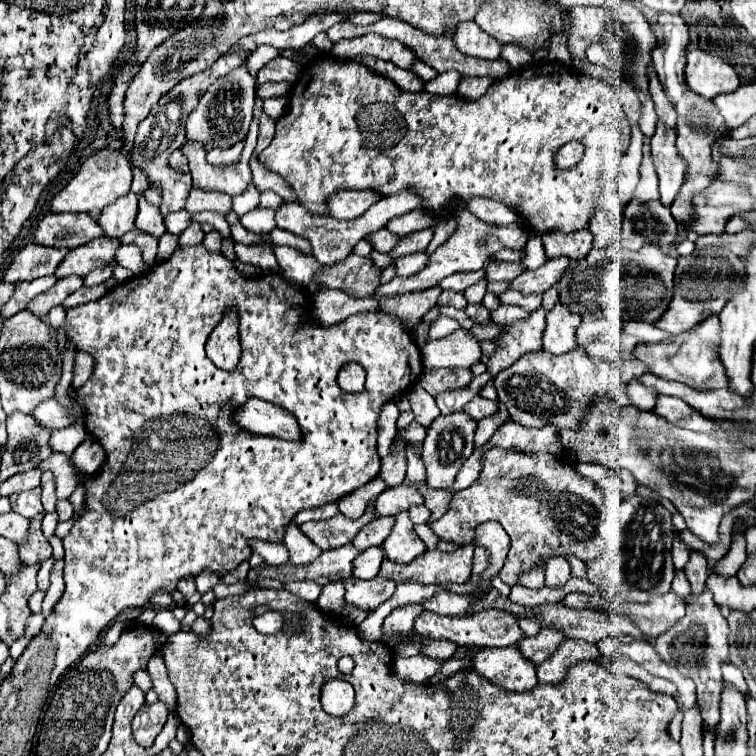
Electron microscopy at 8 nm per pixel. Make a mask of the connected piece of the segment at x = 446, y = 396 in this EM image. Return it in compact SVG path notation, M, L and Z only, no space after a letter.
M483 373L479 377L473 377L471 385L467 385L465 389L459 389L459 391L445 392L435 397L436 404L439 405L441 413L443 415L449 415L449 413L457 413L457 411L463 411L463 407L479 395L479 391L487 385L487 381L491 379L489 373Z

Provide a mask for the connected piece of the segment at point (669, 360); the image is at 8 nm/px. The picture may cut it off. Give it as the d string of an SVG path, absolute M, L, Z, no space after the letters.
M717 315L707 317L691 331L675 335L669 341L640 343L636 346L634 354L648 365L653 374L664 380L681 381L687 387L697 391L727 387L727 379L723 379L723 365L719 363L719 317Z

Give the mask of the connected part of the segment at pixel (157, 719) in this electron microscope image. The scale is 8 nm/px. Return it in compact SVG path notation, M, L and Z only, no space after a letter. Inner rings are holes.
M157 701L153 705L143 705L137 715L133 717L133 737L141 747L151 747L155 737L161 733L165 721L167 721L169 709L163 701Z

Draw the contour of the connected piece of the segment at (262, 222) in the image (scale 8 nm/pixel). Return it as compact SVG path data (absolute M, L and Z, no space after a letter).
M257 207L255 211L243 215L243 217L241 217L241 223L243 223L249 231L253 231L253 233L267 235L267 233L271 233L271 231L277 227L277 225L275 225L275 219L273 219L273 213L275 213L275 211Z

